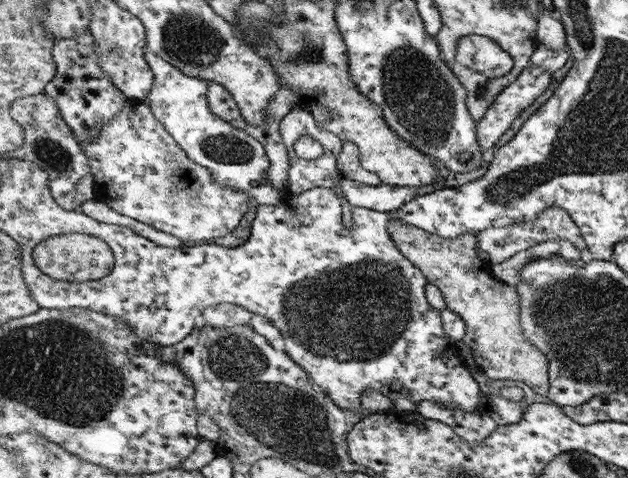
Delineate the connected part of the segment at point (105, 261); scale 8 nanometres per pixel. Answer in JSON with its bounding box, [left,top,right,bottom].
[35,232,116,282]

